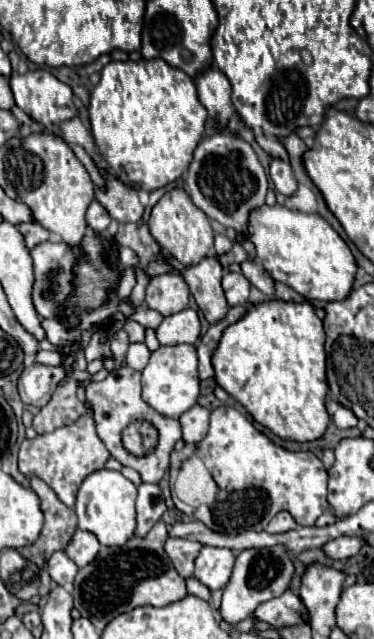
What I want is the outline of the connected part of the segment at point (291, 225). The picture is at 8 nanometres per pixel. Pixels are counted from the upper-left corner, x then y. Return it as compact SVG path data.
M264 204L248 214L246 232L236 234L236 242L242 244L244 240L254 244L262 266L276 282L294 288L308 300L334 302L344 300L352 292L358 268L354 256L338 232L318 214L304 214L280 204Z

